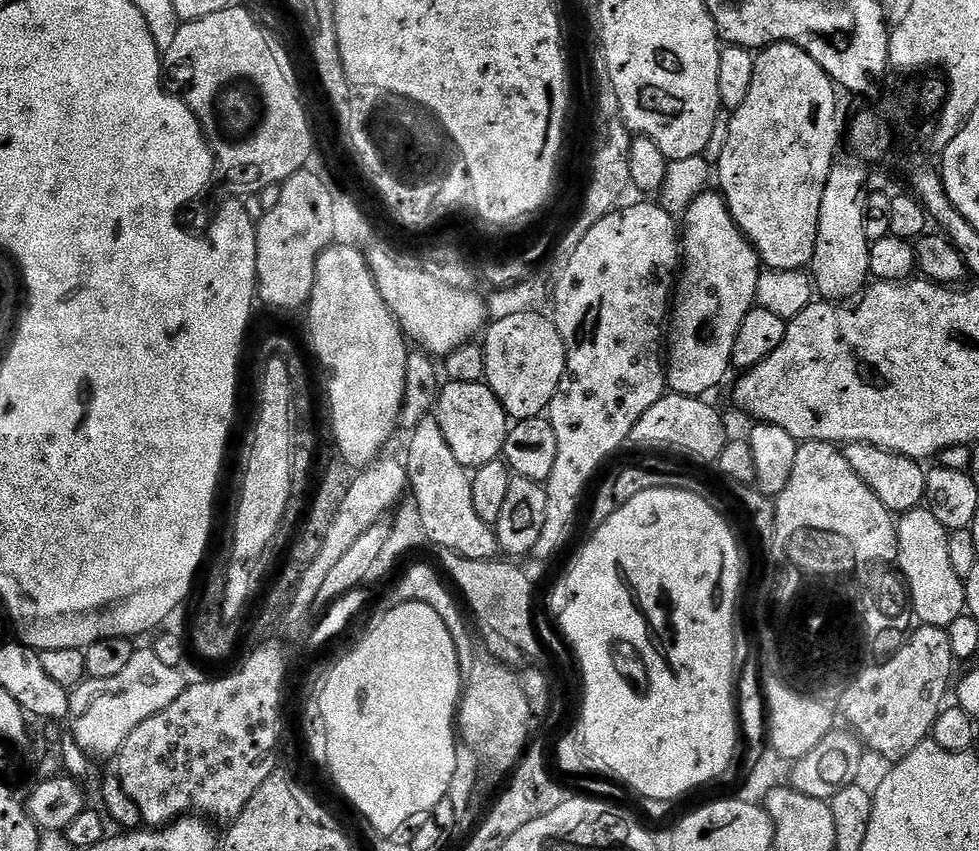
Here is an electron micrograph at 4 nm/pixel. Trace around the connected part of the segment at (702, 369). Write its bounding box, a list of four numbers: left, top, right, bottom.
[666,190,761,398]

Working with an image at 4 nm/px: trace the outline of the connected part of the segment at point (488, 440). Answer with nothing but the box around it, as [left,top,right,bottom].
[434,383,510,470]

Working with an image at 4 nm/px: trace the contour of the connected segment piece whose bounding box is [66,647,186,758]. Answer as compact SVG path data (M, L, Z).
M141 647L115 678L85 679L70 692L66 727L72 731L69 732L71 739L82 746L89 757L119 757L126 738L134 734L134 729L142 726L146 718L154 718L158 710L166 710L166 706L184 692L186 679L182 673L180 668L166 666L166 662L160 661L151 647Z

